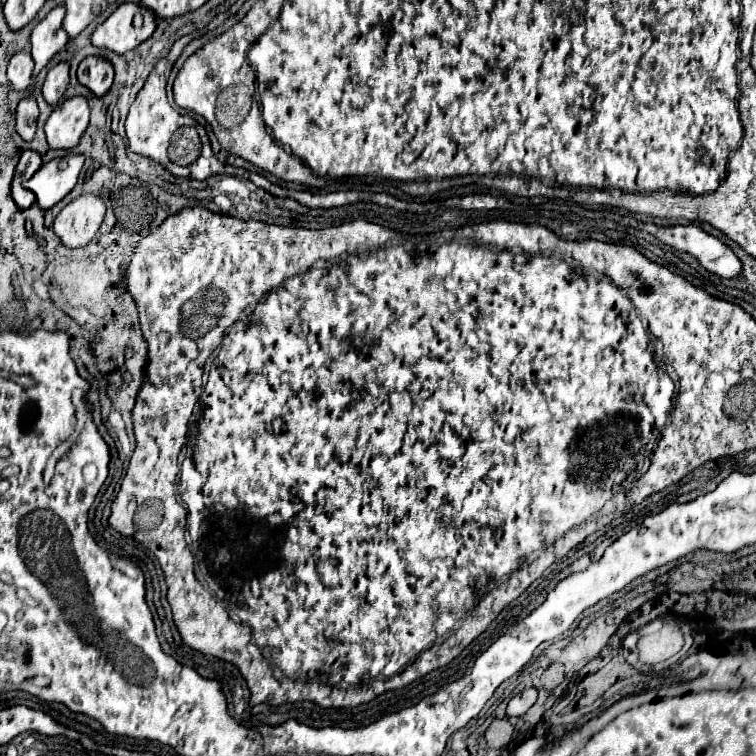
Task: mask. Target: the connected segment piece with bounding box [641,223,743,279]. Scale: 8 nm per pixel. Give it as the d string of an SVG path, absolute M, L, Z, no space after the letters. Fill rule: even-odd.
M641 223L643 229L657 235L663 243L673 245L679 251L687 251L693 255L707 271L721 275L725 279L739 277L743 273L743 265L739 257L733 253L717 237L705 233L699 225L675 225L675 227L655 227L649 223Z

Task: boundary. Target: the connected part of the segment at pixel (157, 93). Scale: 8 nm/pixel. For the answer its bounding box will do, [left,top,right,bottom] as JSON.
[125,37,225,181]

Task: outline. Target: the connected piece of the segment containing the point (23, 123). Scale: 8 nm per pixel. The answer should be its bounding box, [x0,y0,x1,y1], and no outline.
[17,97,39,141]

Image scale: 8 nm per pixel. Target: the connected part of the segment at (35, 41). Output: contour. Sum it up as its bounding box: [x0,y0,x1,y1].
[31,5,69,75]

